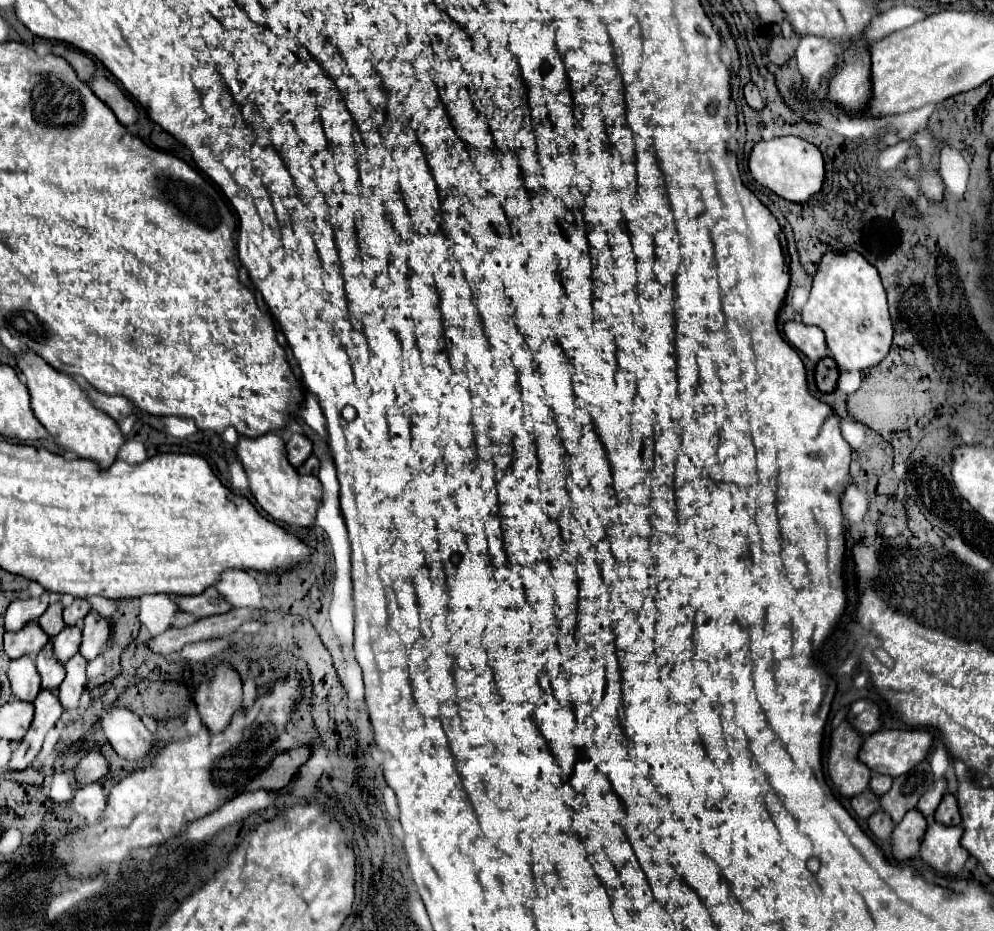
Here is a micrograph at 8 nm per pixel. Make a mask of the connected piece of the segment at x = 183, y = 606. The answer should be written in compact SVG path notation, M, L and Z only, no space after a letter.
M207 588L203 594L197 596L169 596L181 612L193 614L195 618L207 618L213 614L225 614L231 606L217 594L215 588Z

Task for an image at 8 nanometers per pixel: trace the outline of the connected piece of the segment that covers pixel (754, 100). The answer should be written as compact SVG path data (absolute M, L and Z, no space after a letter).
M751 82L745 84L745 88L743 88L743 98L745 98L745 102L747 102L753 110L761 110L761 108L765 106L759 90L757 90L755 84L751 84Z

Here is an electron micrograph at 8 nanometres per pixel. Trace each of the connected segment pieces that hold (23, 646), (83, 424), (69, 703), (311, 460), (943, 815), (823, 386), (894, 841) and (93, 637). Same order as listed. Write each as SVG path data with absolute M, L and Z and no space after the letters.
M29 622L17 632L5 632L5 652L9 658L19 658L23 654L37 654L49 642L47 634L37 622Z
M27 352L23 356L17 356L17 366L27 378L31 410L37 420L47 428L51 438L65 450L75 452L79 458L91 458L101 468L109 468L125 442L125 436L121 434L117 422L103 410L93 406L87 392L75 382L73 376L57 372L55 368L45 364L45 360L41 360L37 354Z
M75 654L69 662L65 662L67 676L65 676L63 684L59 686L57 694L59 694L61 706L67 708L67 710L79 706L79 698L81 698L85 684L87 684L85 668L87 668L87 660L81 654Z
M309 456L299 468L297 468L299 474L319 474L319 460L315 456Z
M951 794L943 796L943 800L941 800L941 804L937 806L937 812L935 812L935 822L947 824L947 826L957 826L961 822L961 814L959 814L955 796L951 796Z
M823 358L821 362L817 362L815 366L815 384L821 392L833 392L837 386L837 364L833 362L833 358Z
M909 810L905 818L893 828L891 834L891 852L897 862L913 858L921 848L921 838L925 836L925 818L917 810Z
M91 610L85 616L85 624L83 624L83 644L81 644L81 654L87 660L93 660L97 654L101 654L101 648L105 646L105 642L111 636L111 622L107 618L103 618L99 612Z

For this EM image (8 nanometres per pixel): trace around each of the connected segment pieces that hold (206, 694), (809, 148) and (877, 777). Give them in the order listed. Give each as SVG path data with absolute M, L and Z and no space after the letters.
M219 666L215 680L197 688L193 700L209 734L219 734L229 726L233 714L241 710L241 694L241 678L229 666Z
M783 136L783 138L773 138L773 140L761 140L753 146L749 154L749 172L759 182L761 186L769 188L773 194L789 200L803 204L807 202L817 190L823 186L825 178L825 168L823 168L823 156L817 146L811 142L805 142L795 136Z
M873 774L873 776L871 776L869 790L871 790L873 794L881 796L885 790L889 790L889 786L891 786L891 778L887 778L887 776L883 776L883 774Z

